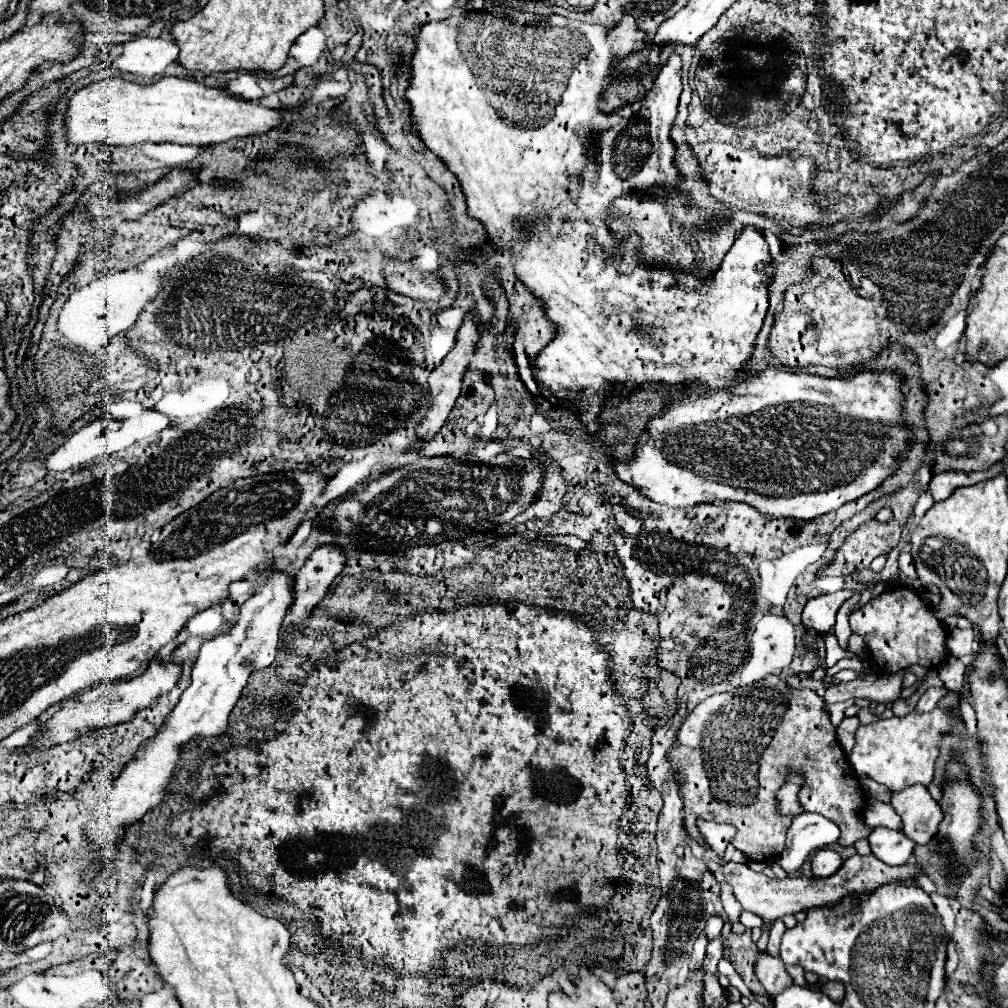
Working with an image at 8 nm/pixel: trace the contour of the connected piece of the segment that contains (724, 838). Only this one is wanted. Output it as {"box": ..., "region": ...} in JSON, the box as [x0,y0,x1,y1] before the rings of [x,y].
{"box":[698,820,736,856],"region":[[[698,820],[698,830],[702,832],[706,846],[714,850],[718,856],[724,856],[726,846],[736,834],[736,828],[732,828],[730,824],[718,824],[718,822],[706,822],[706,820]]]}

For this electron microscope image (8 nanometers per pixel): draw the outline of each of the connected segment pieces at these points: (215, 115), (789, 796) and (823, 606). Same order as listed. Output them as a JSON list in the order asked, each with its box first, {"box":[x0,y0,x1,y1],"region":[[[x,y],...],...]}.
[{"box":[64,76,280,146],"region":[[[120,76],[92,82],[72,94],[72,98],[68,100],[68,108],[64,112],[64,134],[66,134],[68,142],[72,142],[72,144],[106,142],[106,144],[132,146],[132,144],[140,144],[140,142],[154,142],[154,144],[174,142],[174,144],[210,146],[210,144],[218,144],[218,142],[228,142],[230,138],[236,138],[236,136],[264,134],[278,124],[280,124],[280,116],[272,108],[230,96],[222,88],[208,88],[194,80],[176,78],[176,76],[164,76],[150,84],[130,82]]]},{"box":[776,774,802,816],"region":[[[792,774],[792,776],[786,780],[784,788],[780,788],[780,792],[776,794],[776,798],[778,798],[778,802],[780,802],[778,810],[780,810],[782,814],[792,814],[792,816],[796,816],[796,814],[802,812],[798,800],[796,800],[796,794],[798,794],[800,786],[802,786],[802,778],[796,776],[796,774]]]},{"box":[802,590,854,632],"region":[[[840,590],[836,594],[824,594],[808,600],[802,612],[802,624],[806,630],[828,632],[834,626],[838,608],[854,594],[854,590]]]}]

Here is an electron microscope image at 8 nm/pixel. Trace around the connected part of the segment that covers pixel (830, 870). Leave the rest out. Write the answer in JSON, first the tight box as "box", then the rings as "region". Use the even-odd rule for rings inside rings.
{"box":[812,850,844,878],"region":[[[818,850],[812,858],[812,872],[816,878],[828,878],[840,870],[844,860],[834,850]]]}

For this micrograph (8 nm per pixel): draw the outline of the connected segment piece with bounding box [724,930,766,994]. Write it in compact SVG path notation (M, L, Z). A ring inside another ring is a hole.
M746 930L744 934L730 934L728 940L724 942L724 946L728 946L732 950L732 964L736 968L736 972L742 976L744 984L750 988L752 994L766 994L764 986L760 984L760 980L756 980L754 974L754 962L758 958L758 946L752 940L750 932Z

